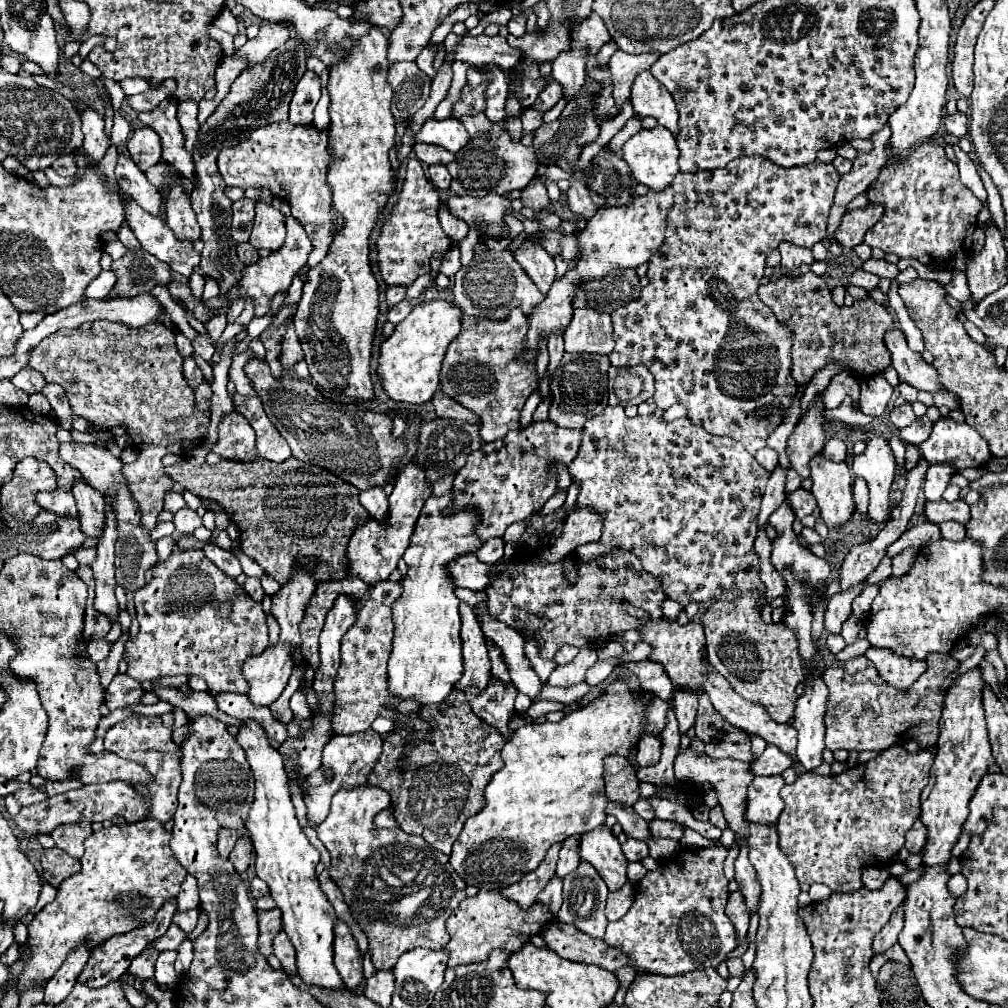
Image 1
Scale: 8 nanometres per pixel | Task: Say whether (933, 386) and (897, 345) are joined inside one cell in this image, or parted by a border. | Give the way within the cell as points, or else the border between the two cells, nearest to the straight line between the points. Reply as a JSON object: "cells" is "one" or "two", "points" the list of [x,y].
{"cells":"one","points":[[911,364]]}

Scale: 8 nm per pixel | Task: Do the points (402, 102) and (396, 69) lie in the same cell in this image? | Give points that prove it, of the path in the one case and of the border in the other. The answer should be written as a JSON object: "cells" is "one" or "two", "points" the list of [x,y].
{"cells":"one","points":[[395,86]]}

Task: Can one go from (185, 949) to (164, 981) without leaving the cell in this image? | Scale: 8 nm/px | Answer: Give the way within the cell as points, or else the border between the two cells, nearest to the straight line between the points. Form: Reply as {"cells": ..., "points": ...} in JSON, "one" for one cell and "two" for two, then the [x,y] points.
{"cells":"two","points":[[176,951],[178,952],[178,956],[174,963],[174,968],[175,972],[179,977]]}

